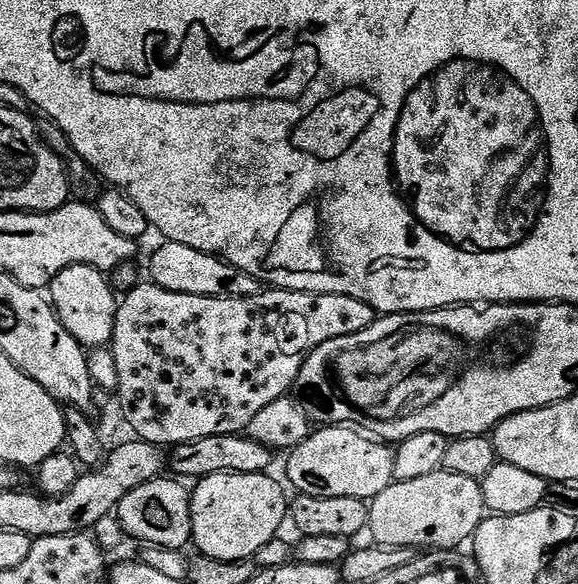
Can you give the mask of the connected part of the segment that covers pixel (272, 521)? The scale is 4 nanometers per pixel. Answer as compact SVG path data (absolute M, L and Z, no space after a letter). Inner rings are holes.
M267 473L263 474L215 474L214 476L206 476L199 479L191 487L190 497L192 500L192 540L191 545L197 546L199 553L205 558L213 558L214 560L222 560L223 562L246 562L255 559L258 548L262 548L262 544L270 544L272 538L277 537L281 533L280 525L286 522L290 514L290 498L284 495L284 490L275 482L274 479L268 478Z

